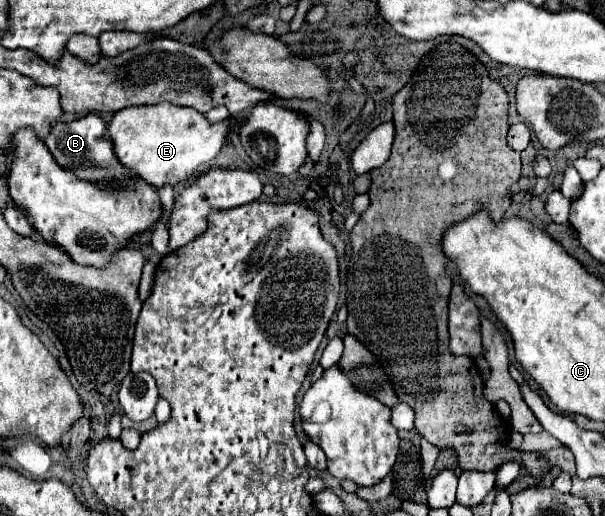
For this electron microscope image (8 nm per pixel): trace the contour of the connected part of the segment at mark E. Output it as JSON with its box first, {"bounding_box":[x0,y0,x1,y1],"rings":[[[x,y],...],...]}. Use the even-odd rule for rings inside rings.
{"bounding_box":[104,102,230,188],"rings":[[[160,102],[156,106],[126,106],[116,112],[106,124],[104,138],[114,142],[118,162],[136,170],[154,188],[160,188],[164,184],[176,186],[178,182],[186,182],[196,170],[210,164],[222,148],[228,126],[230,120],[210,124],[204,114],[192,108]]]}

